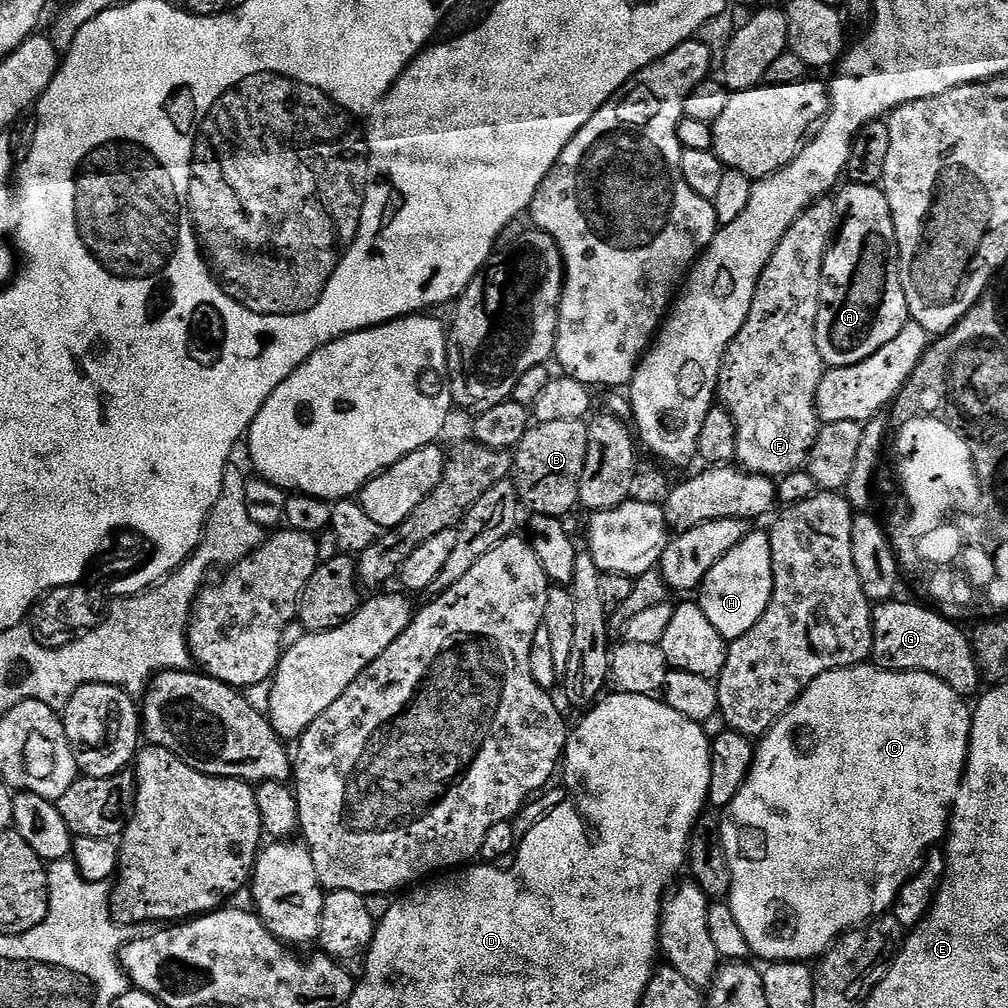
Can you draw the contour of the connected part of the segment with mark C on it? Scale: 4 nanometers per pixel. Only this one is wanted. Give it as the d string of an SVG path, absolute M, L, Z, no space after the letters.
M865 662L856 665L854 668L836 668L832 672L822 674L818 679L812 680L810 686L805 688L803 694L796 699L795 704L788 709L788 713L782 716L769 732L764 733L762 739L755 745L756 757L752 759L752 769L742 786L742 790L738 790L738 794L734 794L734 798L722 809L720 816L720 833L732 875L732 891L727 897L726 903L732 908L734 919L738 922L742 934L746 934L748 951L753 957L761 956L764 962L815 961L825 955L828 949L849 930L859 929L861 926L885 915L891 909L893 902L896 901L902 890L902 886L912 877L912 873L923 861L928 849L937 847L950 831L952 805L956 803L956 797L960 795L960 781L963 780L964 768L968 765L968 743L972 737L972 712L969 705L967 708L964 704L967 704L965 697L958 695L954 690L950 690L950 686L946 686L946 682L934 678L929 672L885 672L884 669Z

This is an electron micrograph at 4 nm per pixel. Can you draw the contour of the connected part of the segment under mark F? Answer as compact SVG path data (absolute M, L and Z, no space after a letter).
M825 198L814 201L794 222L794 226L790 226L790 230L786 230L782 242L778 242L776 252L772 255L770 262L762 270L762 274L758 278L758 286L754 290L754 302L750 302L750 314L742 326L742 330L738 330L738 334L730 342L730 346L724 355L724 361L720 367L718 400L723 407L727 408L728 413L732 415L736 423L735 463L743 468L745 472L779 478L791 472L801 471L805 467L810 450L814 446L816 435L820 433L822 421L816 412L816 395L818 394L818 386L824 377L826 365L822 354L818 350L818 342L816 341L816 319L818 318L818 306L820 305L820 283L822 282L824 256L828 253L828 245L832 243L832 237L835 235L837 227L836 201L832 198Z

